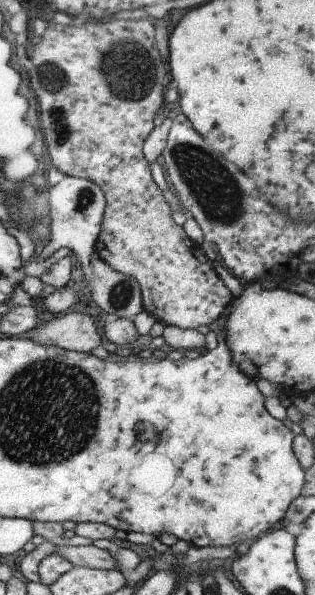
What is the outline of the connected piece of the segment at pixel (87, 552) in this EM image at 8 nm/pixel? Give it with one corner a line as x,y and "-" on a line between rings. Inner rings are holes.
96,545
87,546
62,546
58,551
75,566
86,566
89,568
100,568
103,570
117,570
118,562
115,555
109,549
101,549

